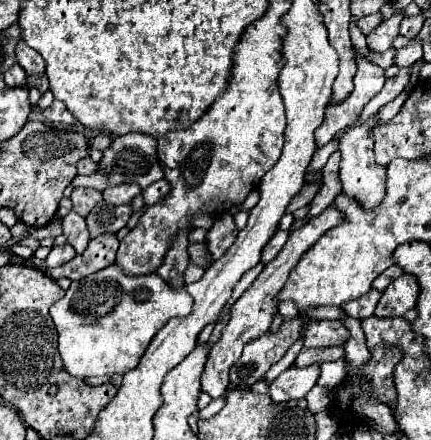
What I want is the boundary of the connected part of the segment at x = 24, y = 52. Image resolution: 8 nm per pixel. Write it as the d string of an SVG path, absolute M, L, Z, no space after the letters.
M20 40L18 44L16 44L16 60L18 60L18 64L26 70L26 74L44 74L44 60L42 60L42 56L36 52L36 50L32 50L24 40Z

